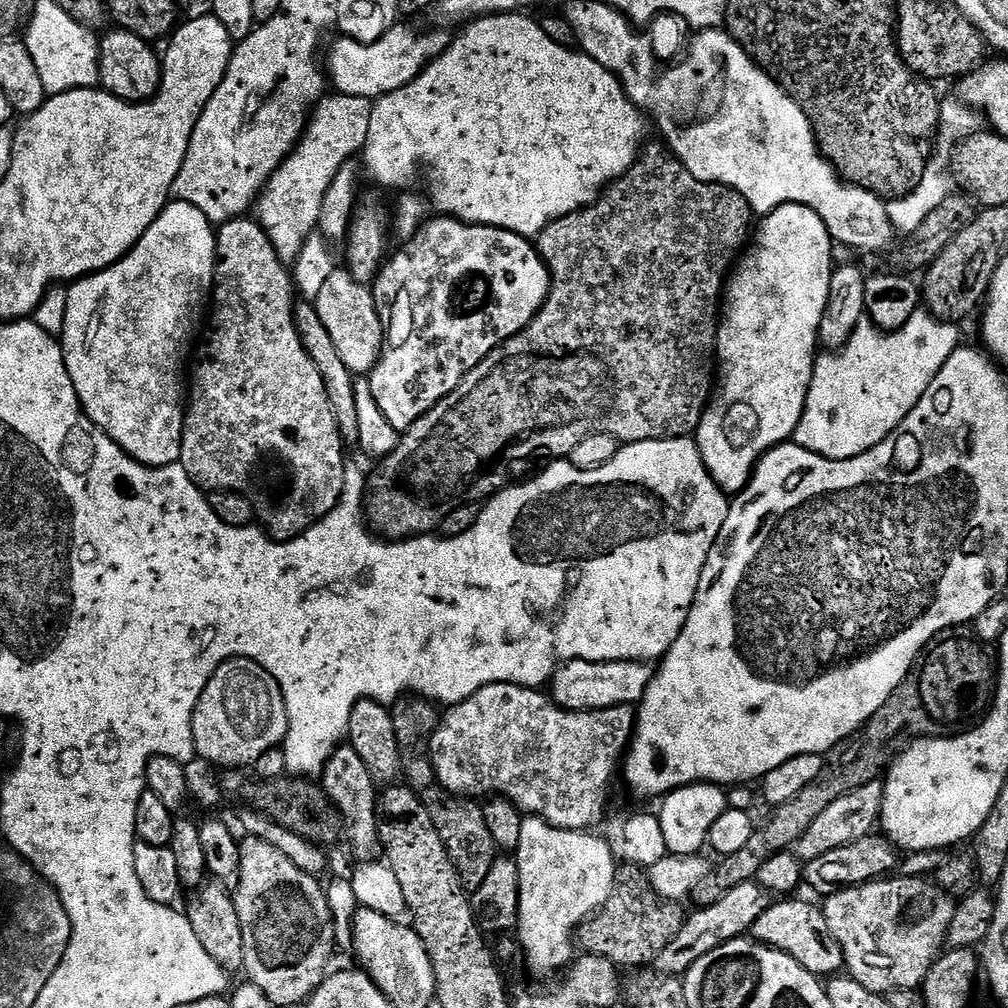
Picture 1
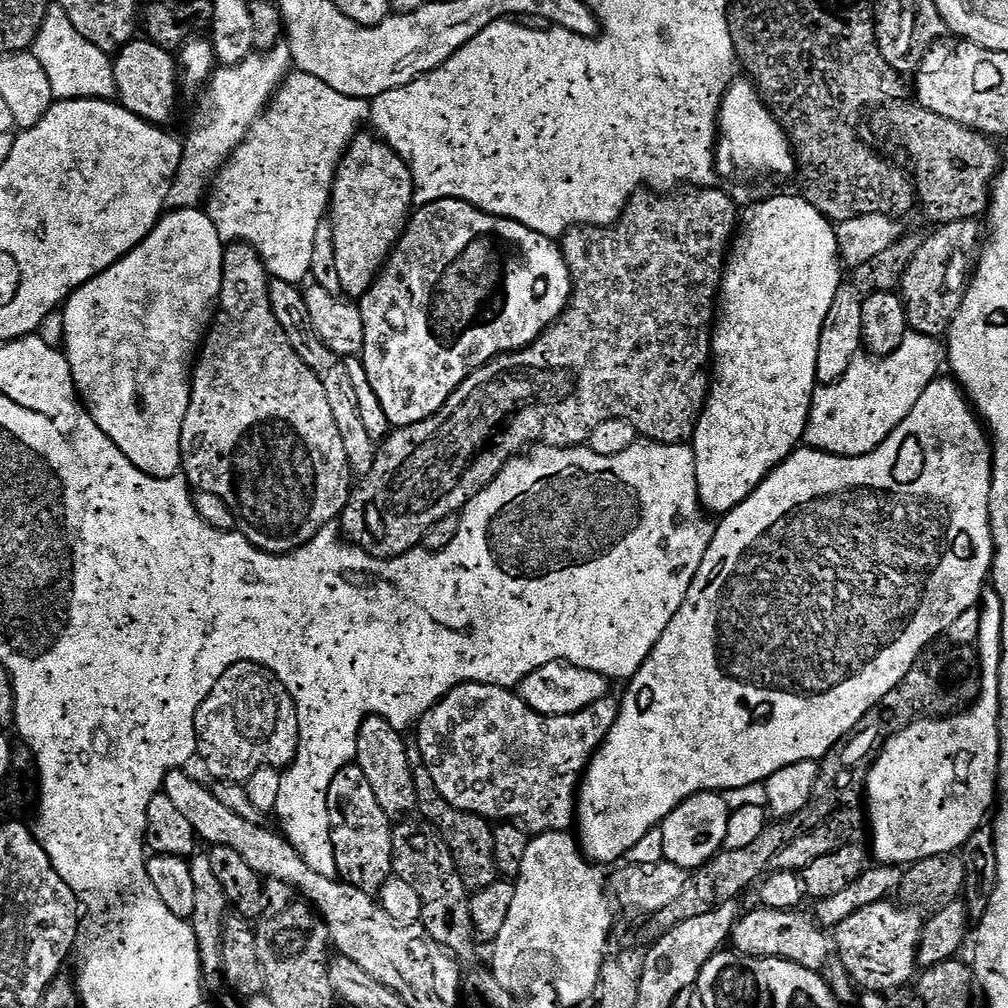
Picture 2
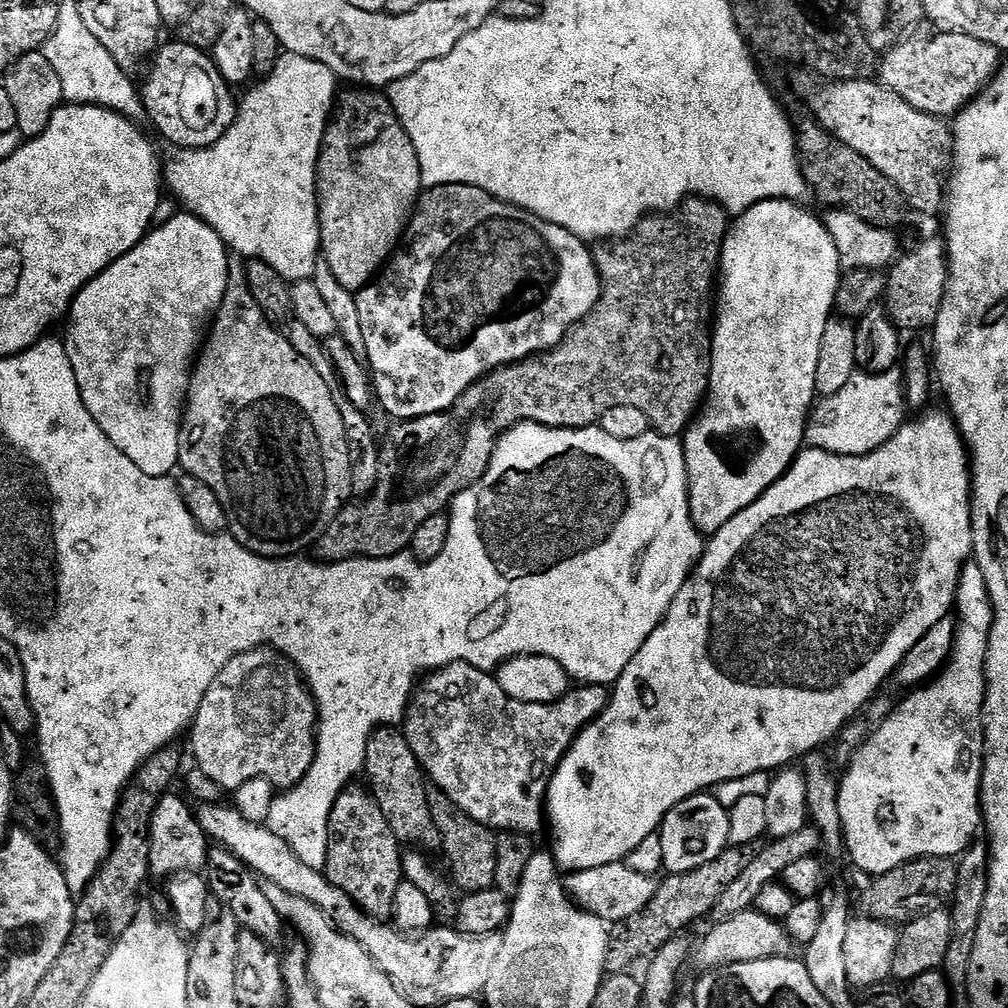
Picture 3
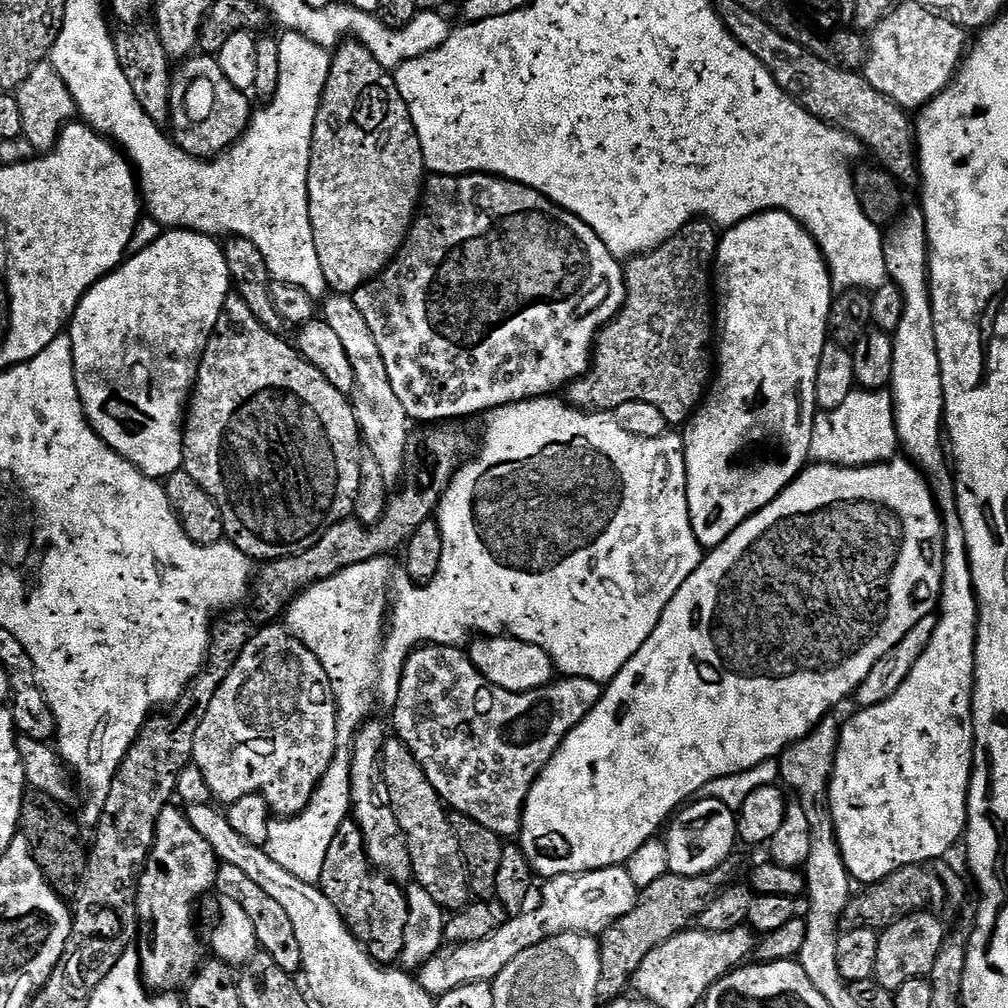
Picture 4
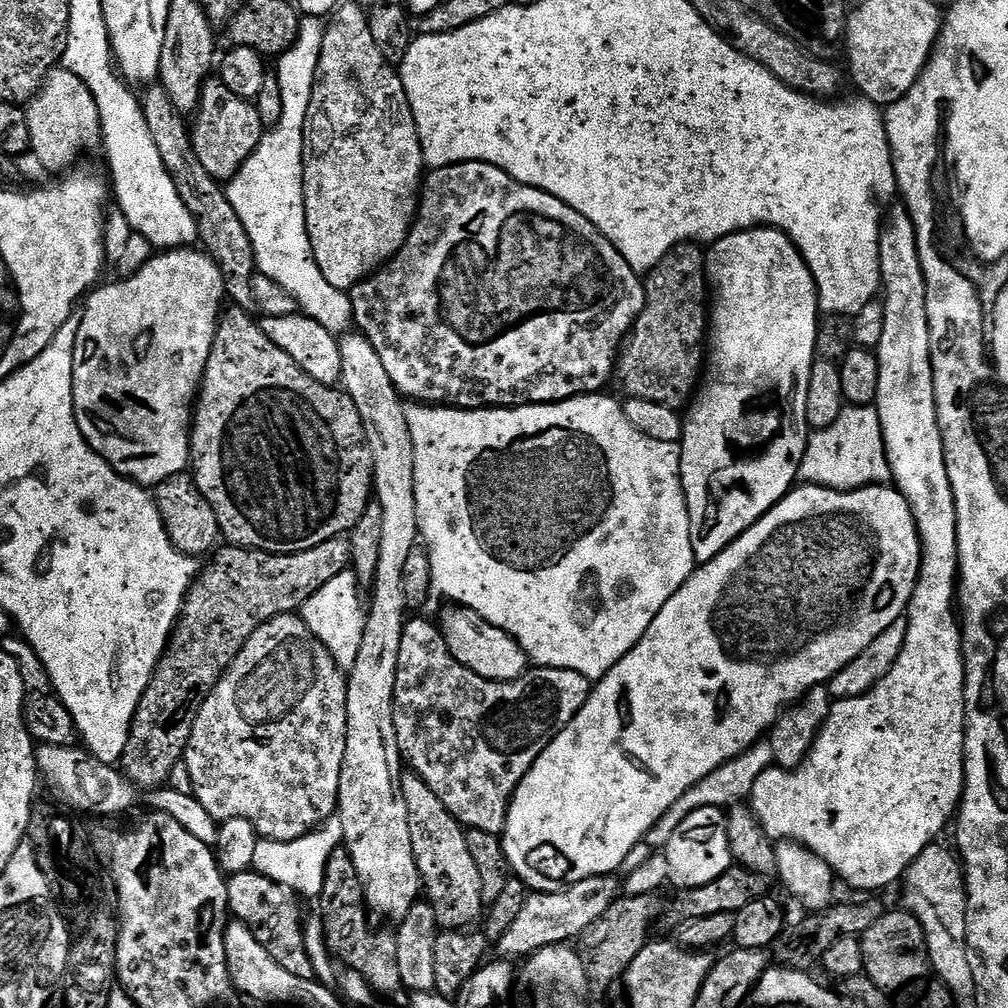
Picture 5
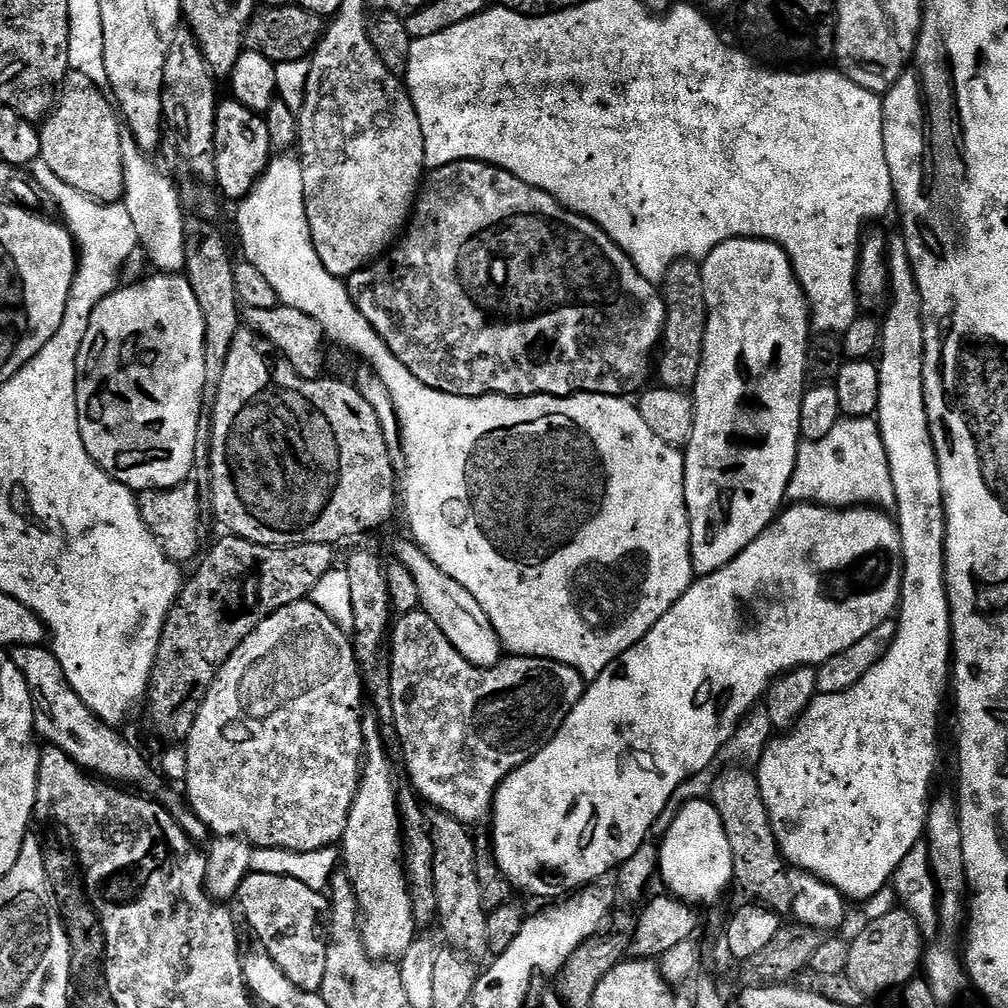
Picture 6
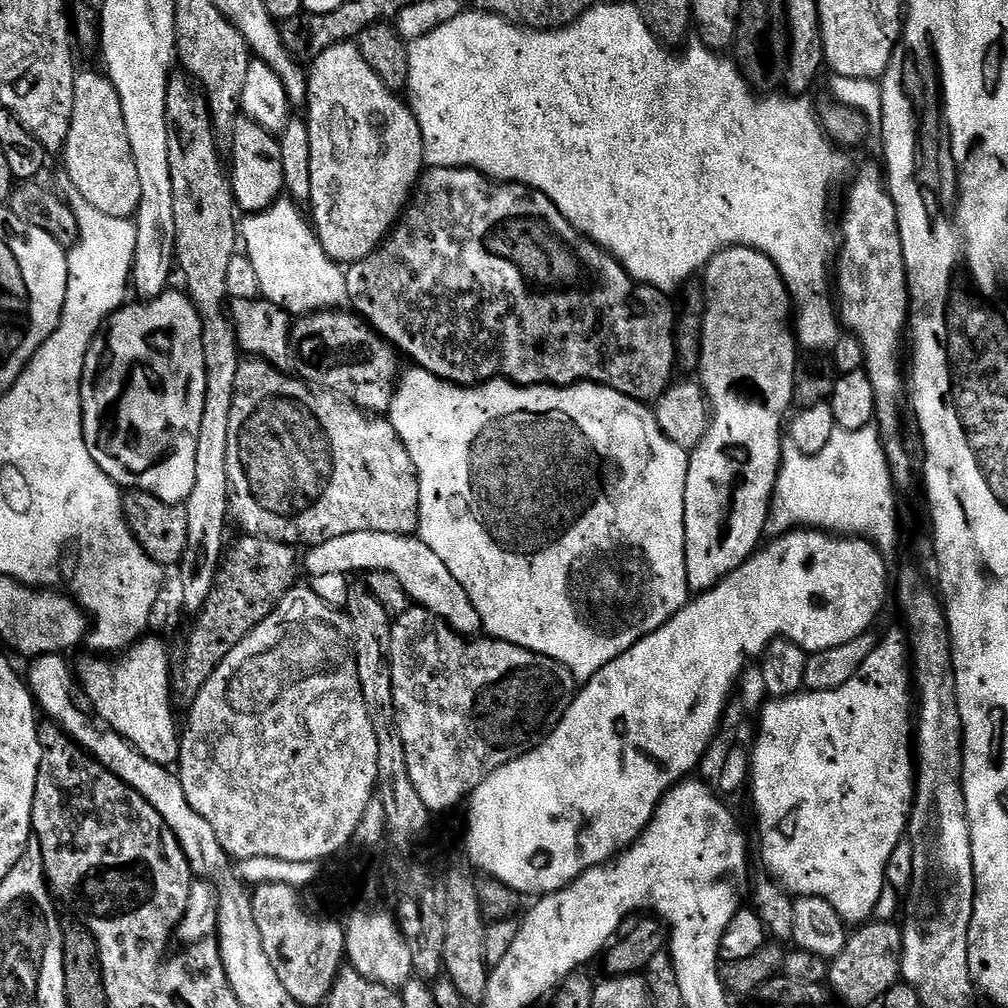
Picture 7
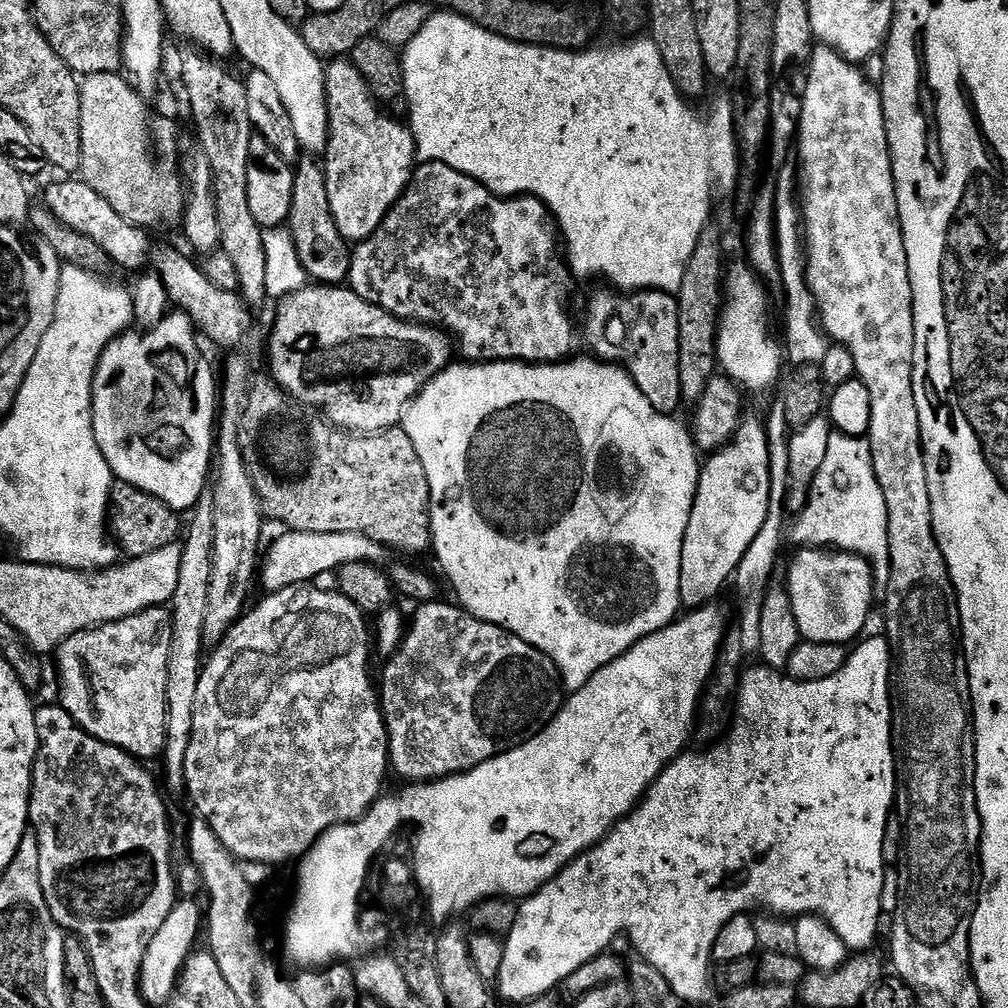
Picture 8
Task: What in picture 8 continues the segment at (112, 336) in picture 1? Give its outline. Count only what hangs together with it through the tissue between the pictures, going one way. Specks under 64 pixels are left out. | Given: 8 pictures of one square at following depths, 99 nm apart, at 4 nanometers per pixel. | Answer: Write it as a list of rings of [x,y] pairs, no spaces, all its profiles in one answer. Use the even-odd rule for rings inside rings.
[[[179,310],[173,311],[152,328],[144,331],[135,331],[128,332],[125,336],[124,333],[117,335],[116,339],[110,341],[104,353],[100,356],[100,361],[94,374],[94,382],[92,383],[94,438],[98,442],[98,450],[102,450],[113,477],[117,481],[129,484],[135,488],[141,488],[146,494],[150,494],[162,501],[166,506],[170,506],[173,512],[184,514],[196,507],[196,504],[201,496],[205,495],[206,489],[210,484],[210,469],[214,464],[214,445],[218,437],[216,433],[218,428],[218,376],[217,373],[216,376],[212,373],[212,368],[208,365],[207,358],[200,353],[200,348],[196,345],[198,333],[192,320],[189,316],[185,316],[183,312]]]

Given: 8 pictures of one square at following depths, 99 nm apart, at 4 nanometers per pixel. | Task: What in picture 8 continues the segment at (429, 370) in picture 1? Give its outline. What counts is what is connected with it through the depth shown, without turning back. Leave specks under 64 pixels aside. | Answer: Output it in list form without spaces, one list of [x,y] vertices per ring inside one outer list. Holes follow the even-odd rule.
[[[424,162],[412,173],[412,181],[398,198],[398,202],[386,214],[386,218],[370,234],[370,238],[359,241],[352,252],[352,265],[348,271],[347,283],[353,292],[363,300],[386,310],[399,320],[426,324],[443,330],[454,341],[465,361],[495,362],[497,360],[515,360],[526,364],[559,364],[571,357],[576,348],[576,324],[568,313],[568,287],[574,283],[570,269],[562,255],[562,237],[556,227],[556,217],[548,211],[534,196],[514,196],[505,198],[495,196],[486,186],[474,178],[446,166],[442,162],[433,164]],[[603,286],[597,292],[592,292],[588,296],[588,305],[584,308],[584,344],[589,348],[591,355],[597,360],[602,360],[606,364],[618,364],[624,371],[629,372],[632,381],[638,386],[638,390],[642,390],[642,394],[646,394],[646,398],[650,402],[650,406],[654,406],[654,410],[665,414],[675,413],[675,408],[682,404],[680,394],[680,375],[678,374],[678,310],[680,305],[675,295],[667,292],[653,292],[651,290],[641,290],[638,292],[630,292],[625,294],[620,290],[613,290],[611,287]]]

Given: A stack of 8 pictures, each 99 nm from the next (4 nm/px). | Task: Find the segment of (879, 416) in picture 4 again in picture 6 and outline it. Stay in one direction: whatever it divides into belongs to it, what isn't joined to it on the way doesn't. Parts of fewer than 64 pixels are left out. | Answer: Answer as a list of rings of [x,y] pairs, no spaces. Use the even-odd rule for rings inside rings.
[[[841,418],[821,440],[804,440],[796,452],[794,474],[788,483],[787,499],[802,504],[818,504],[821,508],[855,508],[871,506],[877,510],[895,509],[894,478],[890,478],[890,462],[886,458],[886,446],[882,442],[880,425],[875,419]]]

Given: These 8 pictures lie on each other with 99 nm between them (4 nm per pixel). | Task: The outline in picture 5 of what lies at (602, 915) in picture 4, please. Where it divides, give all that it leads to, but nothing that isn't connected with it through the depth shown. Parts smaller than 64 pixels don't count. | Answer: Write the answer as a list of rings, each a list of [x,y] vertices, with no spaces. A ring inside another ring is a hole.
[[[591,876],[582,882],[568,885],[560,892],[532,892],[526,906],[522,906],[514,926],[510,926],[510,930],[506,930],[506,934],[502,934],[498,941],[498,948],[504,955],[501,957],[527,958],[551,944],[568,944],[583,936],[584,931],[598,922],[598,918],[602,918],[602,914],[606,914],[606,910],[610,910],[610,906],[617,900],[618,884],[616,886],[614,881],[612,876]]]

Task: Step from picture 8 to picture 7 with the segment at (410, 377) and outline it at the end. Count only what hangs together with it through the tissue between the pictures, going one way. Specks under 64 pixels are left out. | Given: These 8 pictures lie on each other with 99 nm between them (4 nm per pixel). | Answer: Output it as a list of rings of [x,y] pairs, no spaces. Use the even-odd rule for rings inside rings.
[[[321,310],[301,315],[297,320],[300,321],[297,324],[295,321],[290,328],[292,341],[290,364],[291,367],[296,367],[294,372],[299,379],[317,389],[335,392],[337,396],[369,414],[384,414],[391,409],[394,385],[398,380],[398,371],[396,372],[398,352],[367,320],[348,310]]]

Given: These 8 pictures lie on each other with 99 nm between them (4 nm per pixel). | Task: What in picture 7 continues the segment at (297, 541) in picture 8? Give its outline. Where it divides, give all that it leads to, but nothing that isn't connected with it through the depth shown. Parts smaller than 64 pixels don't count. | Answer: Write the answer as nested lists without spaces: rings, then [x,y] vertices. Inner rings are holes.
[[[381,532],[342,534],[342,538],[330,538],[330,542],[311,545],[305,552],[308,553],[305,556],[303,553],[302,568],[303,571],[304,568],[308,571],[309,577],[321,576],[322,574],[342,574],[351,577],[352,572],[367,574],[386,570],[386,574],[394,574],[394,578],[398,578],[398,582],[402,582],[409,601],[413,605],[430,610],[430,614],[442,618],[460,636],[472,638],[481,631],[478,612],[474,610],[474,604],[470,602],[466,590],[460,585],[458,578],[454,578],[454,574],[450,574],[450,570],[446,570],[446,562],[442,562],[442,558],[438,558],[438,554],[434,554],[434,550],[430,546],[426,546],[426,542],[422,542],[419,535],[399,536],[398,534],[382,534]]]

